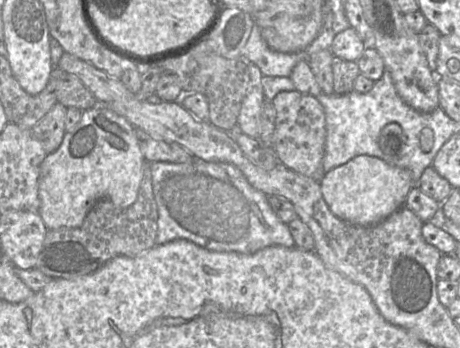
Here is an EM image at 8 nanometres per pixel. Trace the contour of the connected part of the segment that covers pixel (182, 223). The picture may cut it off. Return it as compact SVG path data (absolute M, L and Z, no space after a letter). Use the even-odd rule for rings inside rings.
M194 157L186 163L153 161L150 169L158 208L157 245L185 239L210 251L242 254L251 254L272 245L294 246L289 227L273 211L267 194L254 188L236 166Z

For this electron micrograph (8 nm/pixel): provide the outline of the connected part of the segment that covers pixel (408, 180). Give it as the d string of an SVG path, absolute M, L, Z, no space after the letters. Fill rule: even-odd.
M359 155L324 173L320 186L329 209L338 218L361 226L371 226L404 206L413 185L410 171L378 157Z

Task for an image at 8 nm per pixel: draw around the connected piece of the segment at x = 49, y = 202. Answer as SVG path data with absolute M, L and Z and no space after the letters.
M97 105L82 112L80 121L66 132L60 147L47 154L41 164L38 213L48 230L80 226L92 207L101 199L109 199L121 208L127 208L136 201L145 158L135 136L135 129L125 117L103 106Z

